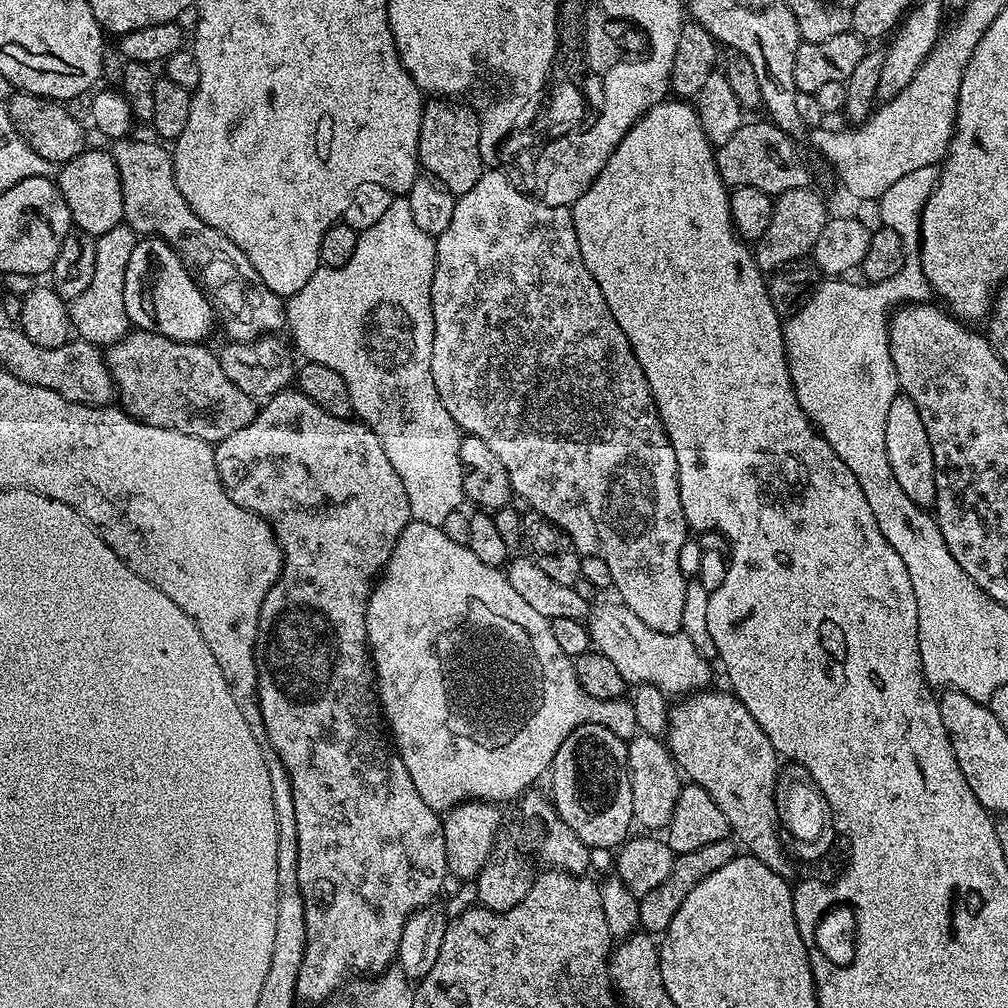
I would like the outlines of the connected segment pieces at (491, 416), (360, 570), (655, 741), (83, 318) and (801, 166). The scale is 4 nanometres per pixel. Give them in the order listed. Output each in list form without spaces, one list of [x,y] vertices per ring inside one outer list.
[[[486,170],[478,178],[478,182],[474,182],[474,186],[457,199],[450,226],[446,226],[446,230],[435,237],[435,242],[436,265],[430,290],[434,314],[432,349],[426,363],[430,366],[430,374],[434,374],[432,385],[438,389],[442,406],[446,406],[450,418],[454,418],[461,433],[482,438],[482,442],[490,446],[490,451],[498,457],[498,462],[506,466],[513,493],[519,499],[521,496],[531,511],[542,514],[561,528],[574,542],[581,556],[602,558],[602,562],[610,566],[612,588],[620,595],[617,596],[619,603],[634,610],[634,614],[638,614],[638,618],[642,618],[642,622],[646,622],[650,630],[658,630],[662,634],[681,631],[689,581],[679,569],[678,552],[690,538],[690,529],[682,514],[674,446],[670,446],[670,438],[660,421],[652,391],[646,382],[646,374],[642,374],[642,366],[638,366],[638,358],[626,334],[622,334],[622,326],[618,326],[618,322],[610,314],[610,306],[606,306],[606,298],[602,298],[602,290],[598,282],[594,282],[594,274],[586,270],[582,250],[578,250],[578,234],[574,234],[571,207],[543,204],[514,187],[504,172]]]
[[[292,386],[264,400],[259,405],[254,422],[250,422],[250,426],[242,426],[242,430],[220,441],[215,445],[214,451],[218,478],[228,497],[238,506],[259,514],[272,528],[280,544],[280,551],[284,553],[284,569],[280,571],[270,594],[266,594],[260,611],[256,635],[256,693],[270,746],[282,758],[282,764],[292,778],[298,834],[298,886],[304,903],[304,957],[296,975],[296,991],[301,1001],[309,1000],[316,1004],[319,1000],[326,999],[331,992],[338,991],[348,972],[379,974],[385,971],[391,965],[388,963],[396,960],[398,942],[402,942],[402,930],[406,922],[416,909],[427,908],[435,901],[432,899],[439,894],[440,887],[444,884],[444,876],[449,875],[441,817],[434,810],[430,810],[426,802],[422,802],[422,794],[418,794],[414,782],[410,782],[410,770],[406,770],[386,731],[376,690],[374,665],[366,638],[366,606],[372,586],[388,563],[402,530],[412,519],[410,502],[406,498],[406,486],[402,486],[398,470],[390,466],[390,458],[386,458],[386,450],[382,450],[382,442],[378,442],[378,434],[374,434],[374,430],[355,418],[347,420],[334,418],[334,414],[326,414],[322,406],[314,406],[314,402],[306,398],[306,394]]]
[[[637,734],[627,741],[628,745],[628,777],[630,778],[630,790],[632,791],[632,814],[637,825],[641,824],[641,829],[644,830],[656,830],[652,828],[660,828],[660,830],[667,829],[670,818],[674,814],[674,802],[678,802],[678,794],[682,787],[682,773],[676,766],[675,760],[672,759],[671,752],[668,751],[667,743],[659,736],[646,736],[643,734]]]
[[[125,224],[97,237],[94,275],[90,285],[86,286],[86,290],[78,298],[69,303],[69,320],[79,339],[97,346],[107,346],[115,344],[121,337],[127,335],[129,323],[126,270],[128,268],[129,271],[137,243],[137,235]]]
[[[745,122],[727,142],[715,149],[716,169],[729,189],[754,186],[773,198],[786,190],[809,187],[808,164],[800,153],[797,141],[787,136],[776,124]]]

